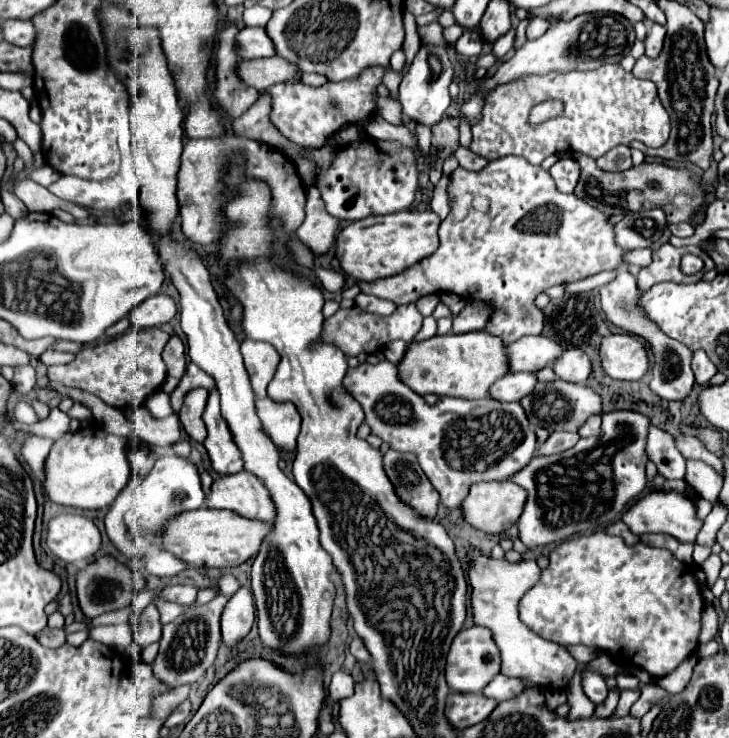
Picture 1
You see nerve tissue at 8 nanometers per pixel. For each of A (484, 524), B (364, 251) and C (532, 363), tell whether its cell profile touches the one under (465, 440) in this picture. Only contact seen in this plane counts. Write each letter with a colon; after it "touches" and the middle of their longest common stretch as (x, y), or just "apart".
A: touches (478, 482)
B: apart
C: apart

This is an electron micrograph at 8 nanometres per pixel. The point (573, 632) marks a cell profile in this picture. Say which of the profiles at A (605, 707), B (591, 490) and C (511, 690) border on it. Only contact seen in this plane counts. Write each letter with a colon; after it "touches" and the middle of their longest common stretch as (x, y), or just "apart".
A: apart
B: touches (592, 532)
C: apart

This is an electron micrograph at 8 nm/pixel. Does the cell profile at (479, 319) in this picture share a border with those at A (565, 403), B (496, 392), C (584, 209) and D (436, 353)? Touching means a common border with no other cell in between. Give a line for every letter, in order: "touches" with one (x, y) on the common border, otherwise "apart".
A: apart
B: apart
C: touches (484, 302)
D: touches (468, 332)

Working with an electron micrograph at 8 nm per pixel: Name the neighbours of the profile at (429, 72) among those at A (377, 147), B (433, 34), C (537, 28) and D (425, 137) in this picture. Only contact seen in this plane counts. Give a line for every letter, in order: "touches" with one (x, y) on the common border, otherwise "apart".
A: apart
B: touches (435, 43)
C: apart
D: touches (423, 123)

